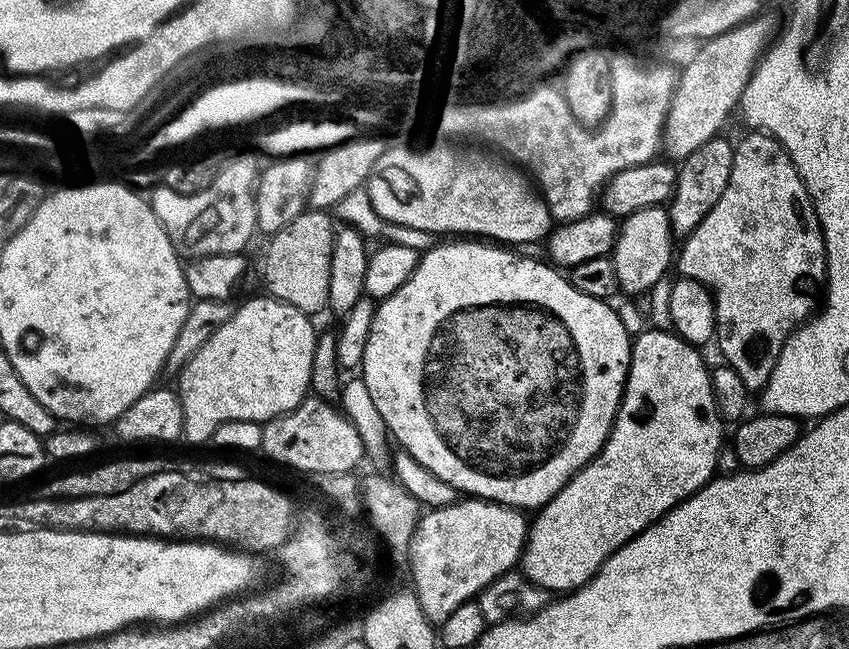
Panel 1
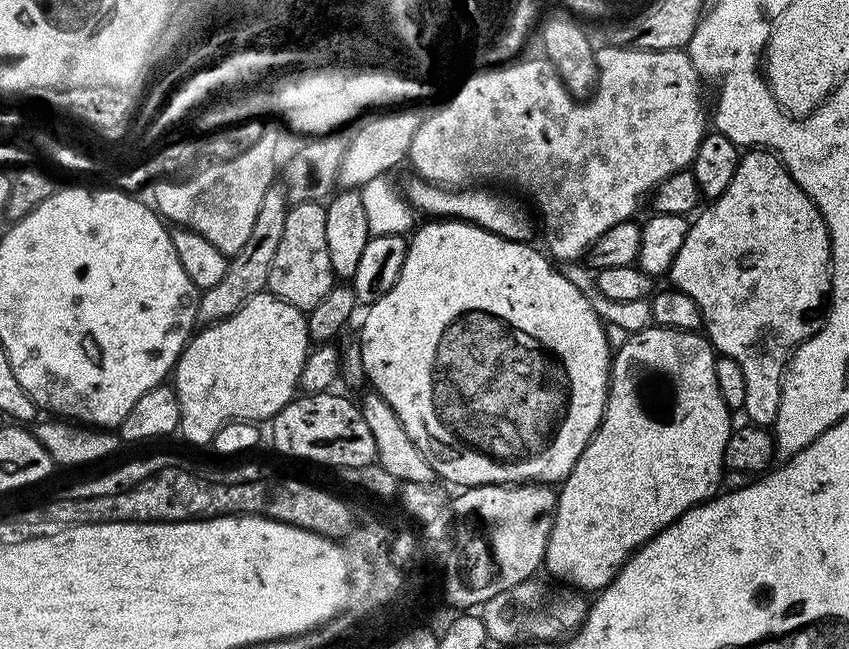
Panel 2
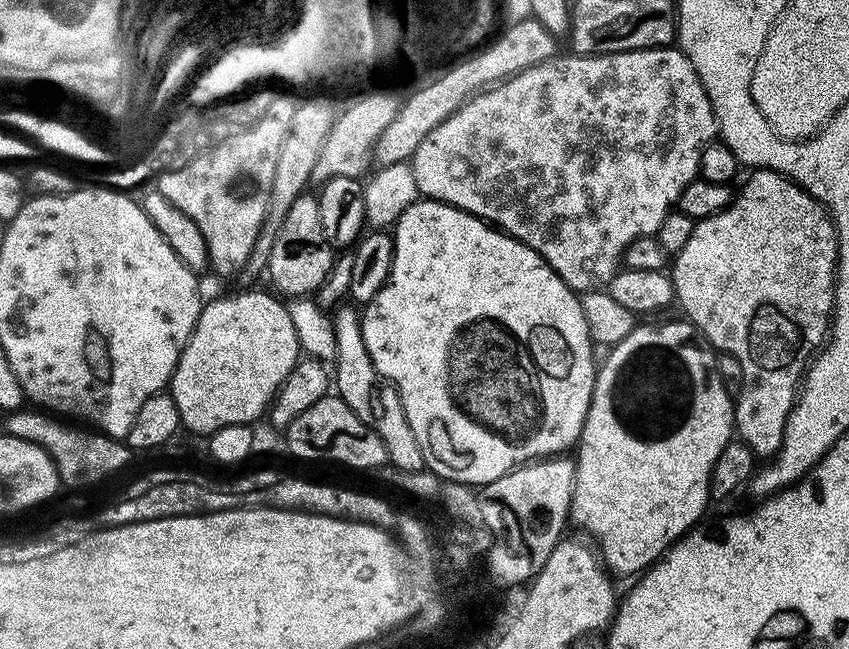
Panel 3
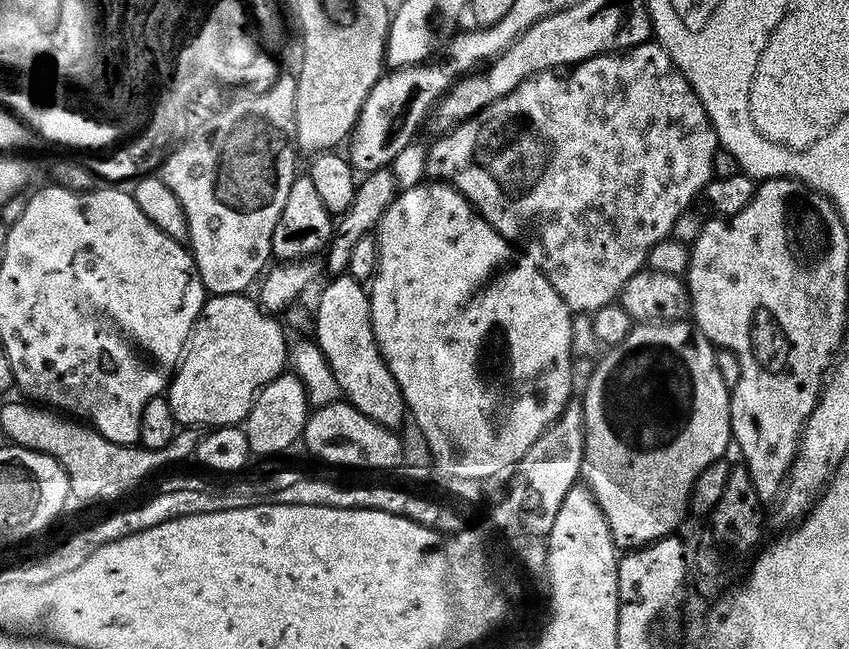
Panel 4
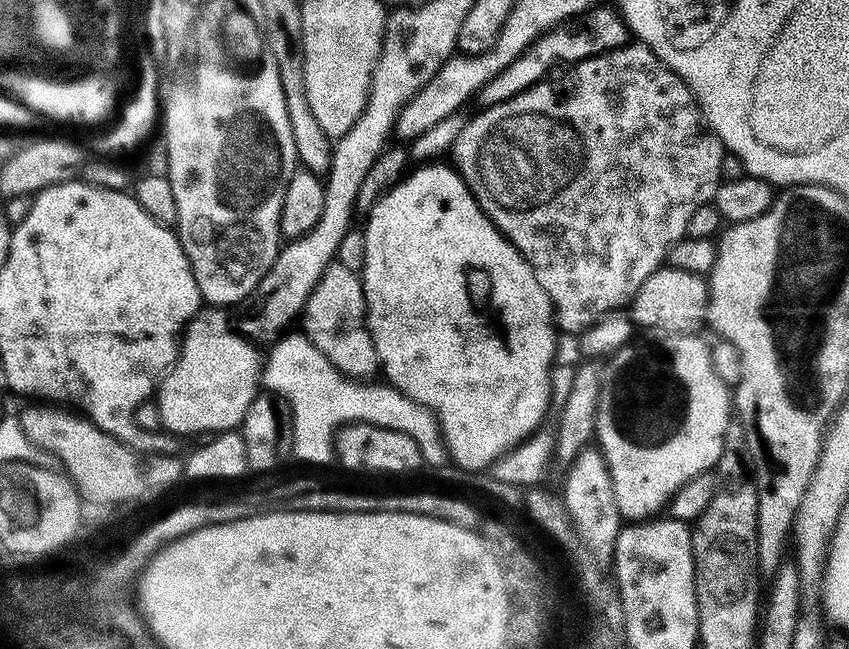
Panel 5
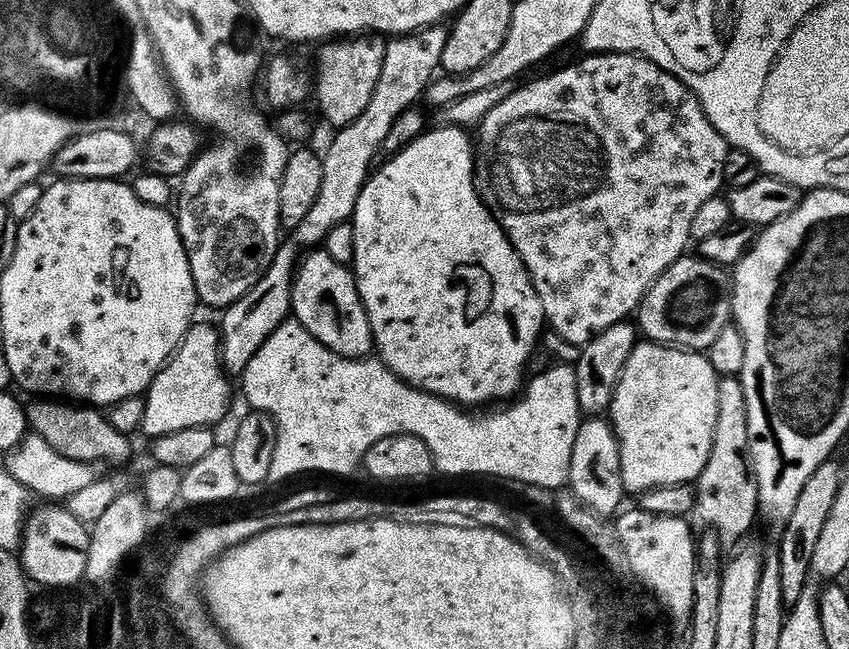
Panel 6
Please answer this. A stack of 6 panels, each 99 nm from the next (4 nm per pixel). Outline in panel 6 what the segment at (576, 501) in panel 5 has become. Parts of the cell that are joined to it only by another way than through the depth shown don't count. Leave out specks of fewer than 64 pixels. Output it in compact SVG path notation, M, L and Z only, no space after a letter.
M581 419L578 434L574 434L567 487L585 507L592 509L600 517L611 517L621 507L620 499L626 496L626 489L620 473L620 451L616 436L612 433L612 425L607 419Z

